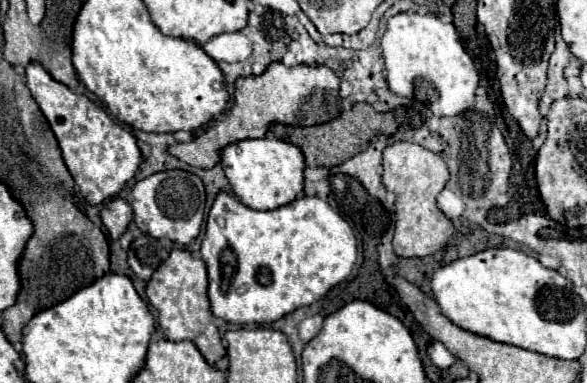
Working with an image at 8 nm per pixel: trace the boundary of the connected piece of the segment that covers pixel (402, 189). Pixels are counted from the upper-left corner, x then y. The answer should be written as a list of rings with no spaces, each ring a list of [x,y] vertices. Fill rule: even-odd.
[[[398,141],[384,149],[382,165],[382,183],[388,191],[396,195],[394,251],[400,257],[426,257],[436,253],[438,249],[444,249],[444,245],[456,235],[456,229],[436,205],[436,197],[450,177],[442,157],[424,149],[422,145]]]

